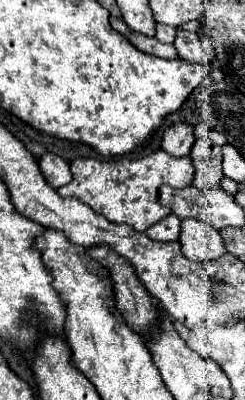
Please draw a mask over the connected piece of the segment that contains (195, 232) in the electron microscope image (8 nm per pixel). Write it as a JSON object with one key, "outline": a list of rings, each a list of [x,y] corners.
{"outline":[[[199,219],[181,221],[179,241],[183,247],[183,255],[193,261],[211,261],[219,259],[225,253],[225,245],[219,231]]]}

